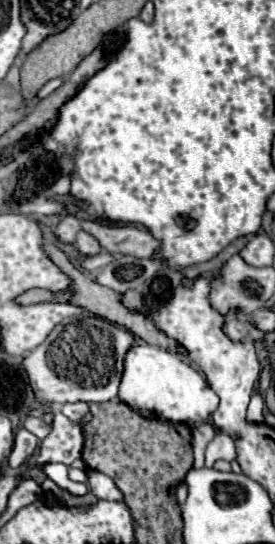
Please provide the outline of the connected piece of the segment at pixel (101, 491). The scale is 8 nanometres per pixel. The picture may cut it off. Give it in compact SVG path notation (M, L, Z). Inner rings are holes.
M90 471L88 483L90 483L92 493L98 499L106 499L106 501L122 501L124 499L122 497L122 491L114 485L114 481L108 475L100 473L100 471Z

